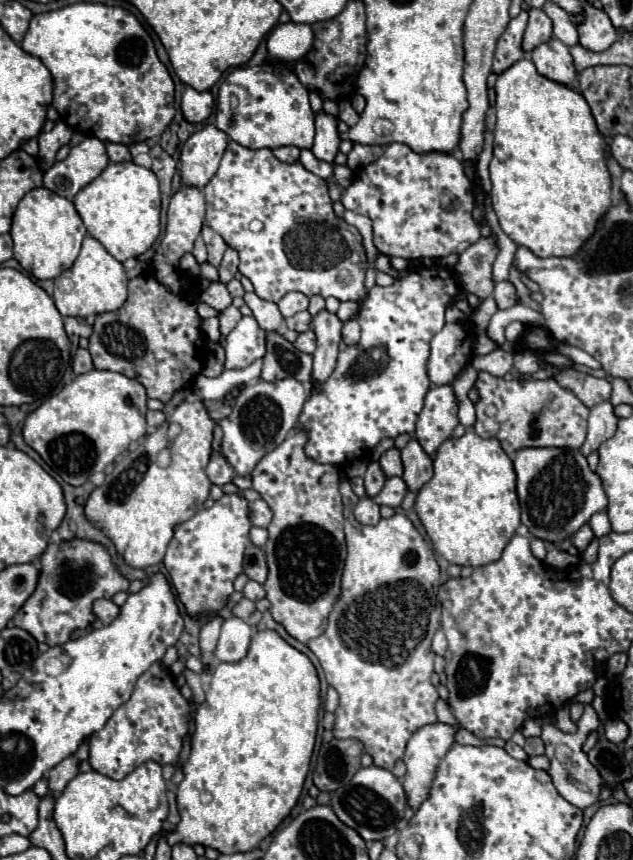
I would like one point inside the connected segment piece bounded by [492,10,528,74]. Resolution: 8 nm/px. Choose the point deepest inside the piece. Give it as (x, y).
(508, 51)

